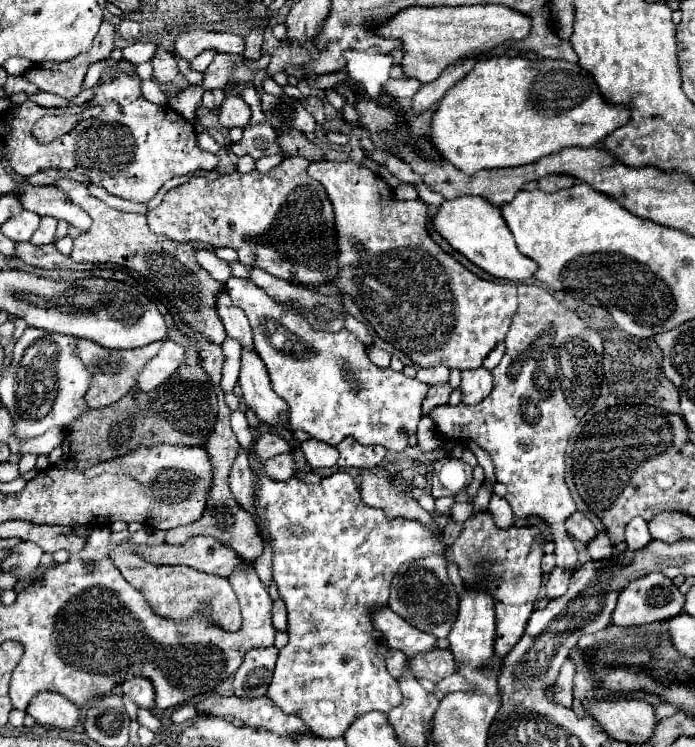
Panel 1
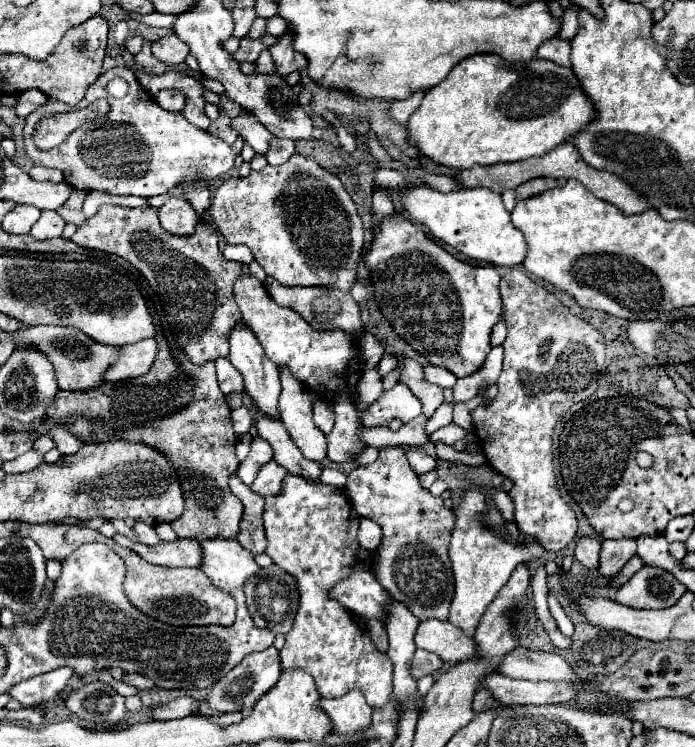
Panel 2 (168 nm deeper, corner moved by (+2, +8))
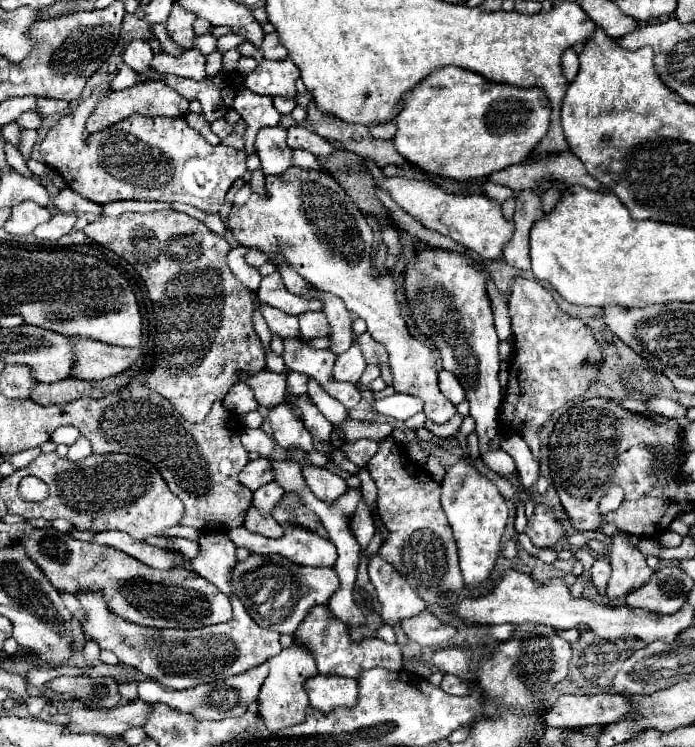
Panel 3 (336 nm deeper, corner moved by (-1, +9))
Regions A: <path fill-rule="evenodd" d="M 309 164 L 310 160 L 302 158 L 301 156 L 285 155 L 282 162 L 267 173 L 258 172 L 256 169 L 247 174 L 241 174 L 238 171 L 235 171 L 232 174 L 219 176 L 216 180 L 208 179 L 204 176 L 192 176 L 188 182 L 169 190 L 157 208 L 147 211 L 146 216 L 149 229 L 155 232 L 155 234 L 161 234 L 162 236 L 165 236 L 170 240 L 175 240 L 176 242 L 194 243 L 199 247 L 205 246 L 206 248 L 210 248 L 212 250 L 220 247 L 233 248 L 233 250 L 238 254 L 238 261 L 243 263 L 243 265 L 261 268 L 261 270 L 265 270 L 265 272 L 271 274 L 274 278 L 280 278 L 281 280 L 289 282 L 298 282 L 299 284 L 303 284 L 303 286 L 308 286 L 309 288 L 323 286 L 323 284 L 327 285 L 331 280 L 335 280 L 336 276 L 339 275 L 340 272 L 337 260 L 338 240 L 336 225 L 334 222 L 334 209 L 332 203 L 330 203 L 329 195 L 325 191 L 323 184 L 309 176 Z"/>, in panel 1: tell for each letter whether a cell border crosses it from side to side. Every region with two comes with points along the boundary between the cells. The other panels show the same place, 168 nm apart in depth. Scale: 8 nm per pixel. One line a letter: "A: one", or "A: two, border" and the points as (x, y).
A: one

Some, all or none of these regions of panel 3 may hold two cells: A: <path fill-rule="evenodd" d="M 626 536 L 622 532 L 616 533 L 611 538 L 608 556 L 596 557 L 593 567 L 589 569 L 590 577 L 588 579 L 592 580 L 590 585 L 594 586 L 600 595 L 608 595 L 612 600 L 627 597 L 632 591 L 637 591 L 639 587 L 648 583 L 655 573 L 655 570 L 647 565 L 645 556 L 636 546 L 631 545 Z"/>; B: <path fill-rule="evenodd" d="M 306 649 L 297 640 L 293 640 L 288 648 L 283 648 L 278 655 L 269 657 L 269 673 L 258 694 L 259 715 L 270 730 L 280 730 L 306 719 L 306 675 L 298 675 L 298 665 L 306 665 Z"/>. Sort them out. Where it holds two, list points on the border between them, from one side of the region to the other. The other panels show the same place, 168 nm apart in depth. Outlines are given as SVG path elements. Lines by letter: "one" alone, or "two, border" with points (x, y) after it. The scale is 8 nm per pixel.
A: two, border (607, 556), (610, 566), (610, 576), (606, 585), (607, 594)
B: one

